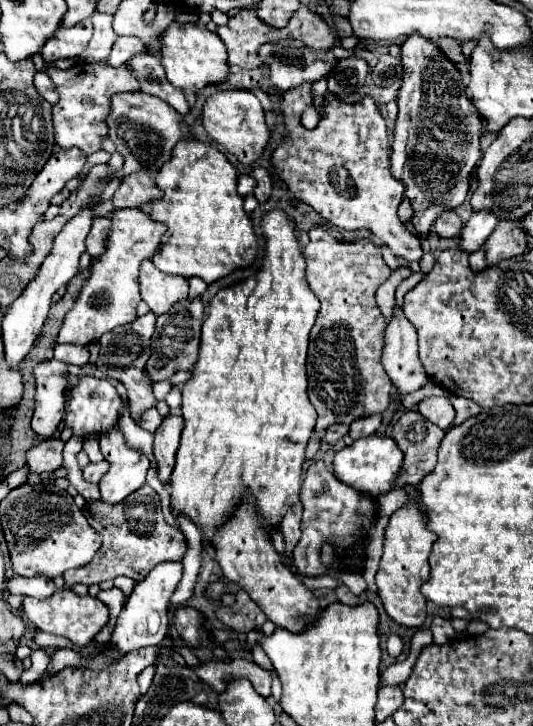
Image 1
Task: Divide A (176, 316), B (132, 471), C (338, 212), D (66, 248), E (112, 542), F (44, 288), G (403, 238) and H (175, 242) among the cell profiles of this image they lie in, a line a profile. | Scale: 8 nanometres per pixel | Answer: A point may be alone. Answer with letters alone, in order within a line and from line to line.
A
B
C G
D F
E
H

